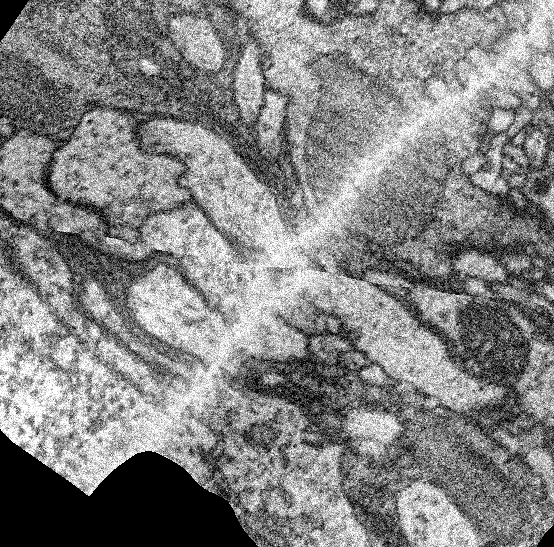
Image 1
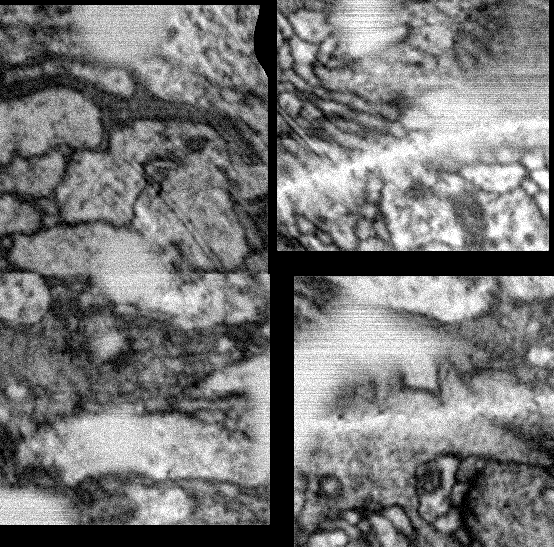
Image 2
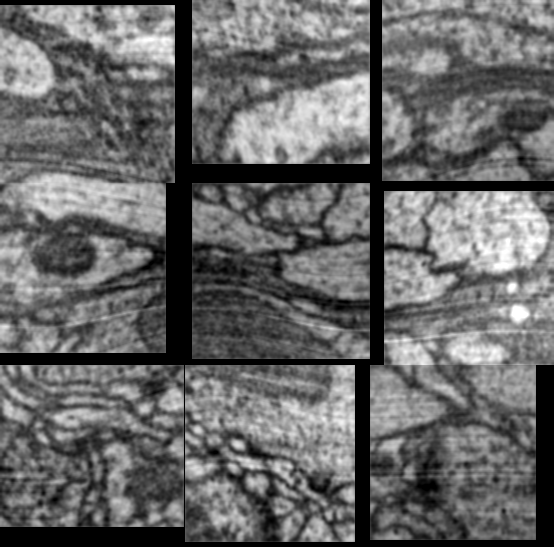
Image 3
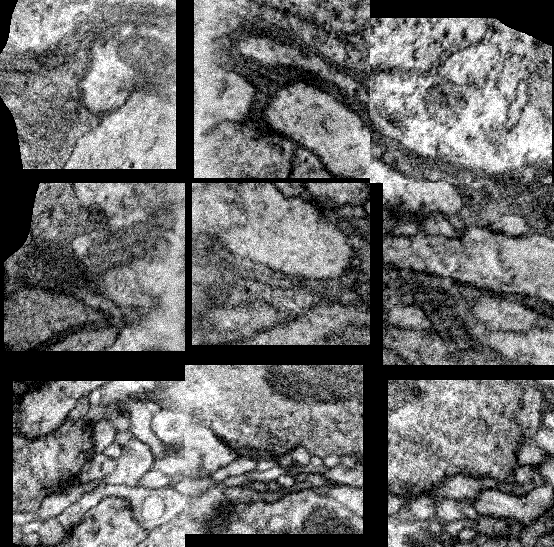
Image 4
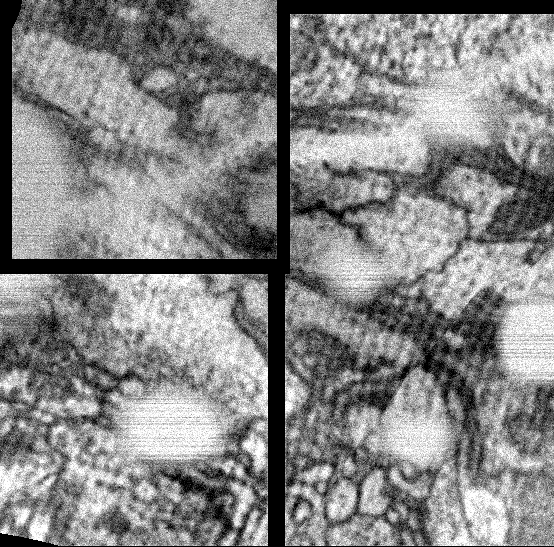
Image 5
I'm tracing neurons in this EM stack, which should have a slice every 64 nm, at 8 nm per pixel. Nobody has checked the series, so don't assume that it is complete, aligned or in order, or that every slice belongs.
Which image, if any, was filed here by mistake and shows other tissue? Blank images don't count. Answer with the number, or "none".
none

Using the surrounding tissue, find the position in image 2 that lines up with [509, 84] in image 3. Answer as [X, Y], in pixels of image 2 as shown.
[177, 118]

